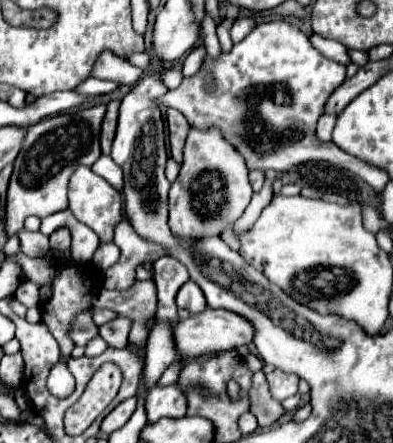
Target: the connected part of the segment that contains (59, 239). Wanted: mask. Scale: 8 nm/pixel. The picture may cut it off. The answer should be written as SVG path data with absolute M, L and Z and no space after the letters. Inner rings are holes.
M57 228L51 236L49 236L49 244L53 248L69 248L71 246L71 232L67 228Z

